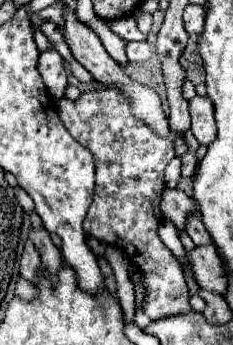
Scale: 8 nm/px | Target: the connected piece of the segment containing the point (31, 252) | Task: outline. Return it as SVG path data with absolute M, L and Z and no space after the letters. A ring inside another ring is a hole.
M31 240L25 242L25 250L23 250L23 256L21 256L21 266L19 266L19 272L21 276L25 276L29 282L35 280L35 274L41 266L41 256L37 254L37 248L33 246Z

